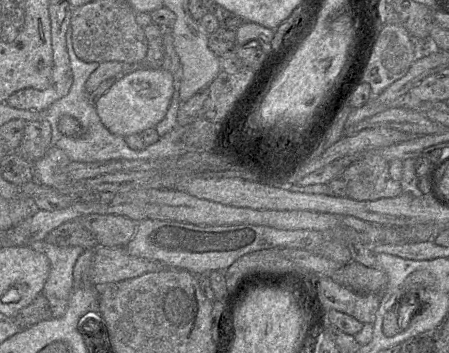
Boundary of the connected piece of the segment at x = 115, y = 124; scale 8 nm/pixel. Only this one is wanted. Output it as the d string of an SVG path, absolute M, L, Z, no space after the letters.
M141 68L117 80L95 103L102 124L113 134L125 137L155 128L165 117L175 91L173 75L162 68Z

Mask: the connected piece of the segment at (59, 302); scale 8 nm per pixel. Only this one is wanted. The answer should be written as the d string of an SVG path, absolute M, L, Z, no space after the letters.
M44 242L38 246L50 262L50 272L41 294L49 301L52 318L60 318L67 310L69 295L74 287L74 265L85 249L80 246L59 247Z

